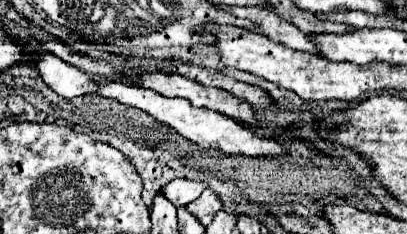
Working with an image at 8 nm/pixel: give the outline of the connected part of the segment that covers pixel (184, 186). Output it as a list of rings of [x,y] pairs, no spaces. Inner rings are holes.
[[[174,179],[172,183],[168,183],[168,187],[162,189],[162,195],[164,195],[168,201],[172,201],[174,207],[184,207],[184,205],[192,203],[204,189],[206,189],[206,185],[200,183],[200,181]]]

